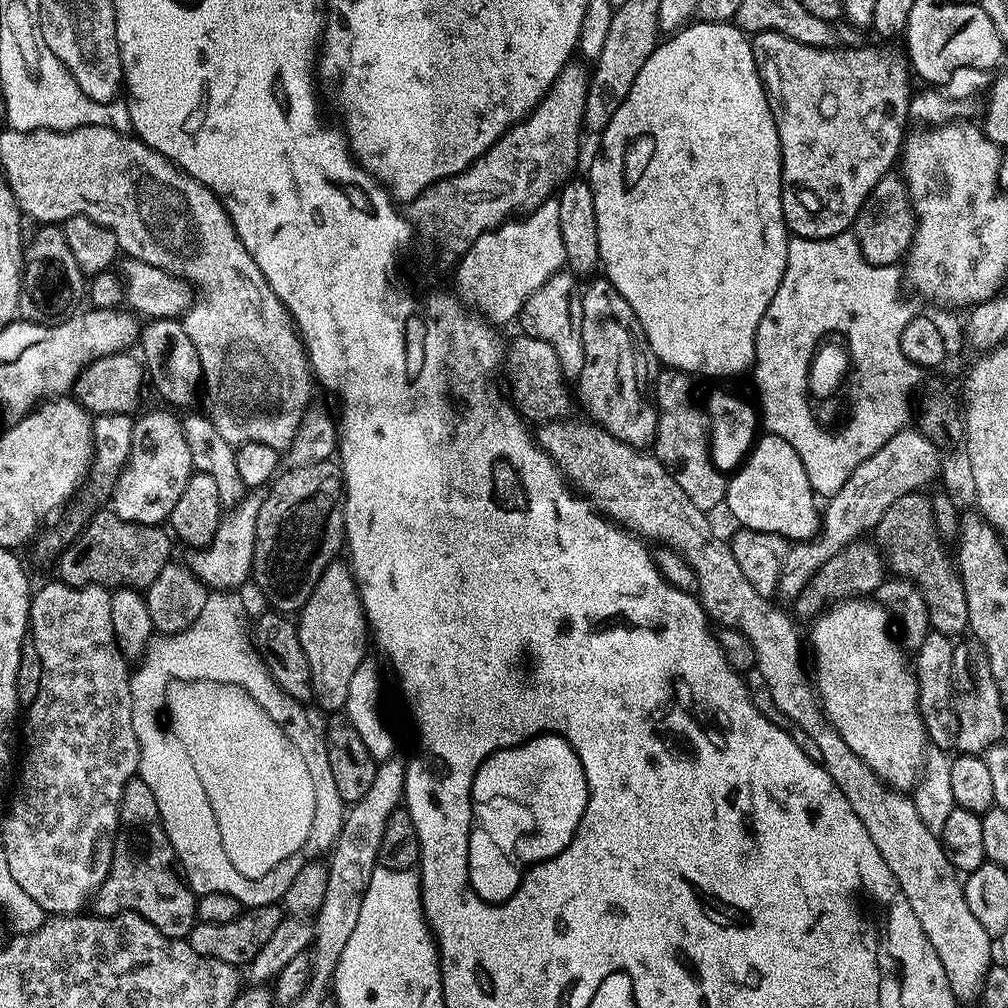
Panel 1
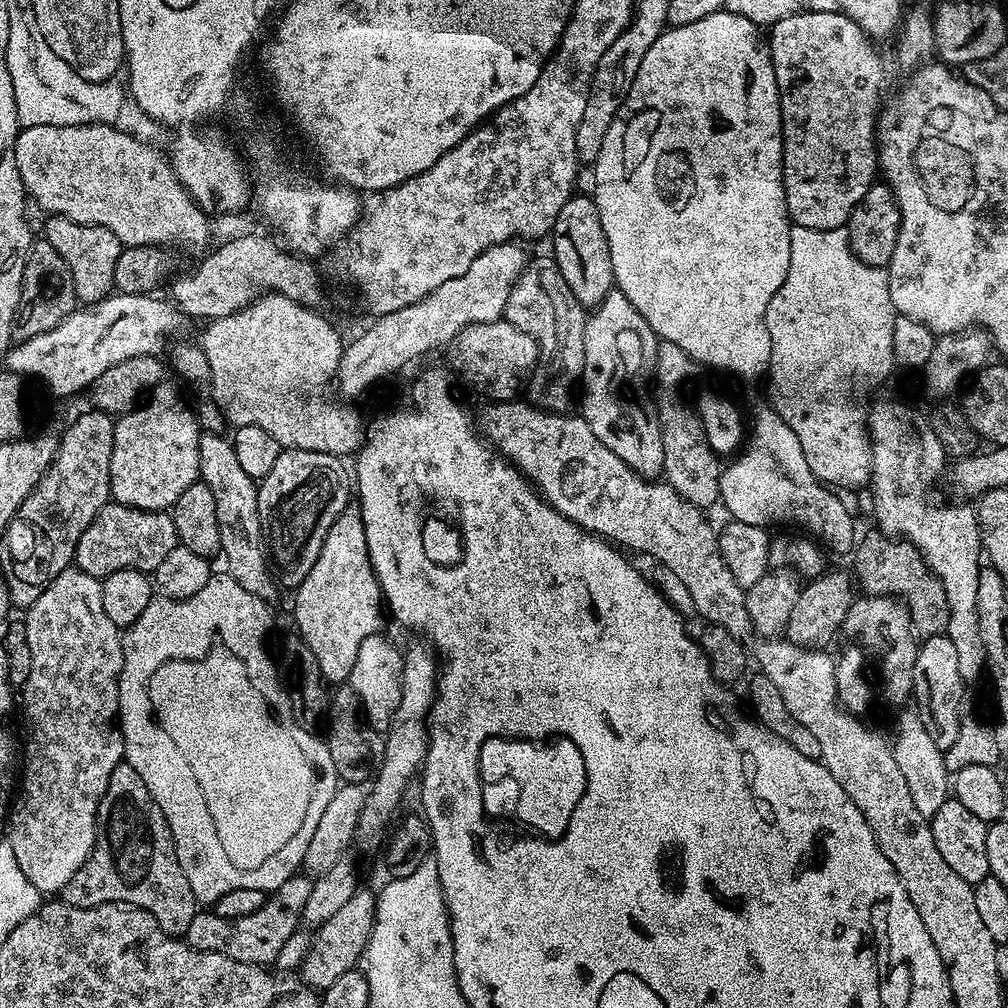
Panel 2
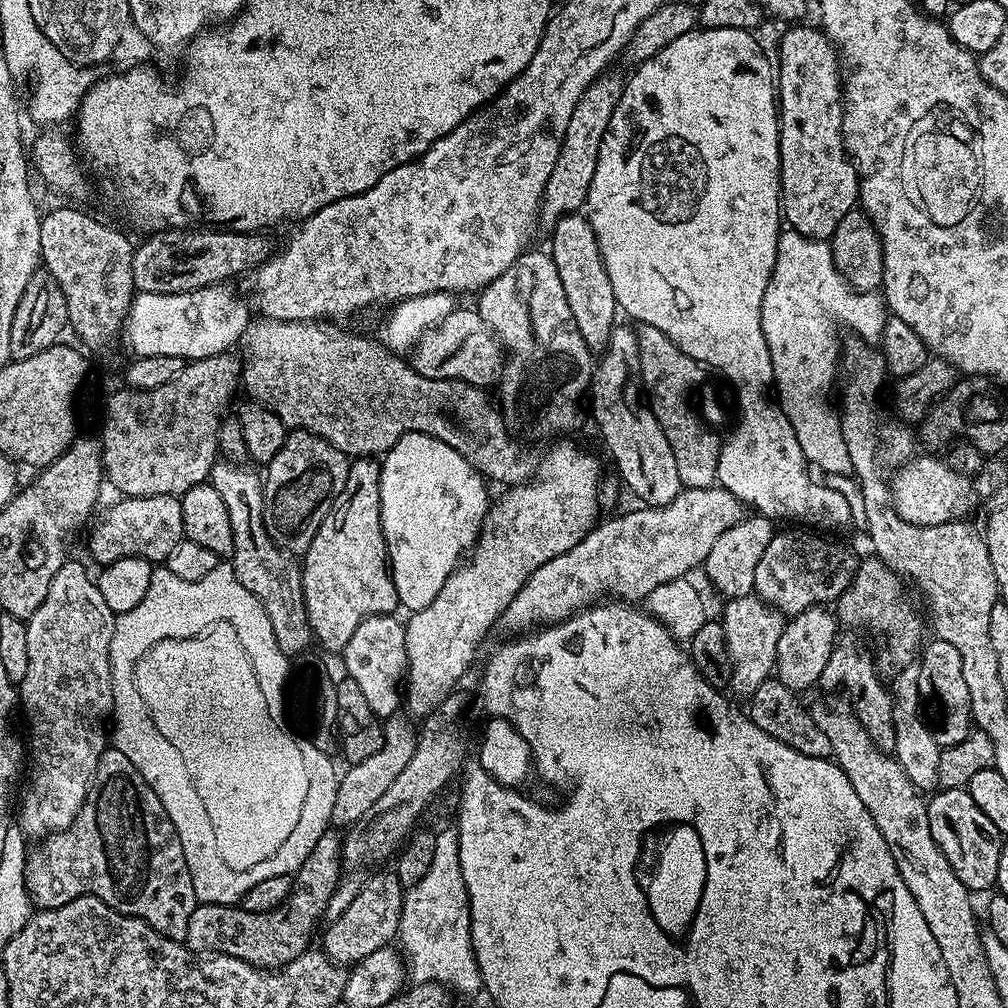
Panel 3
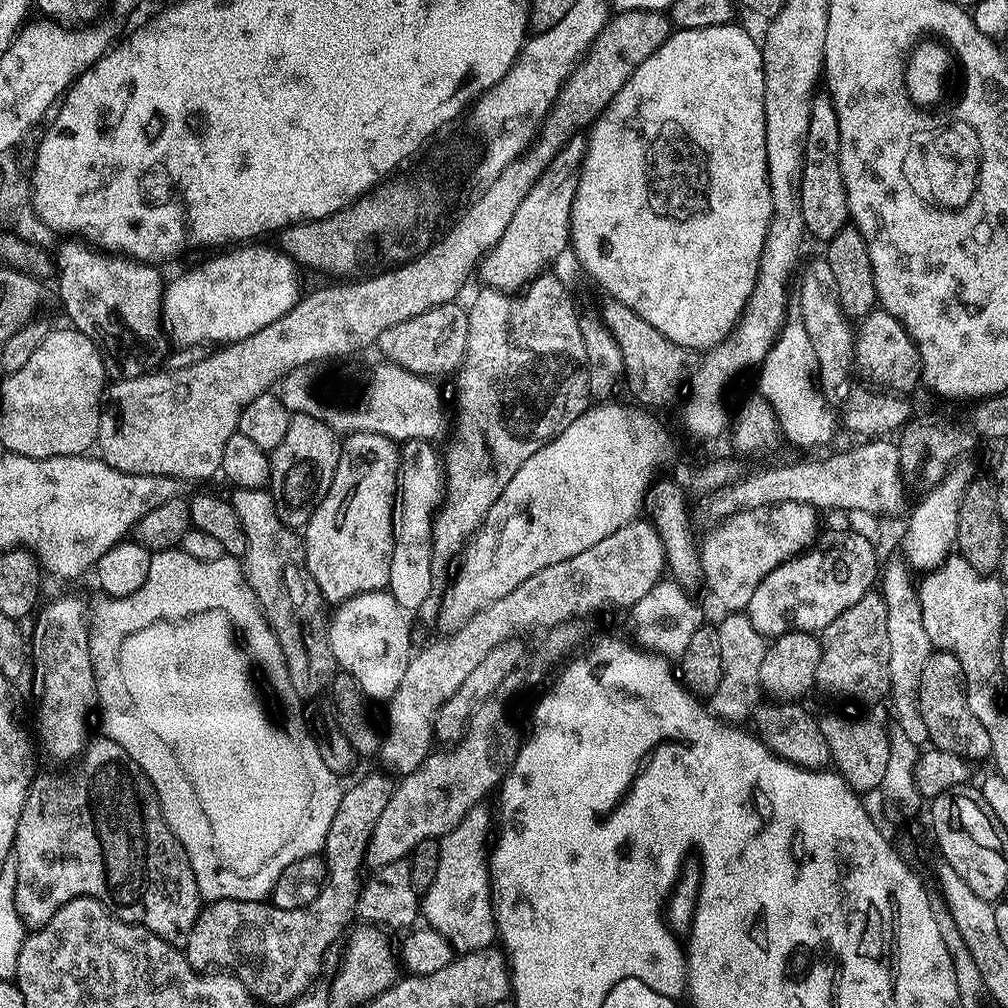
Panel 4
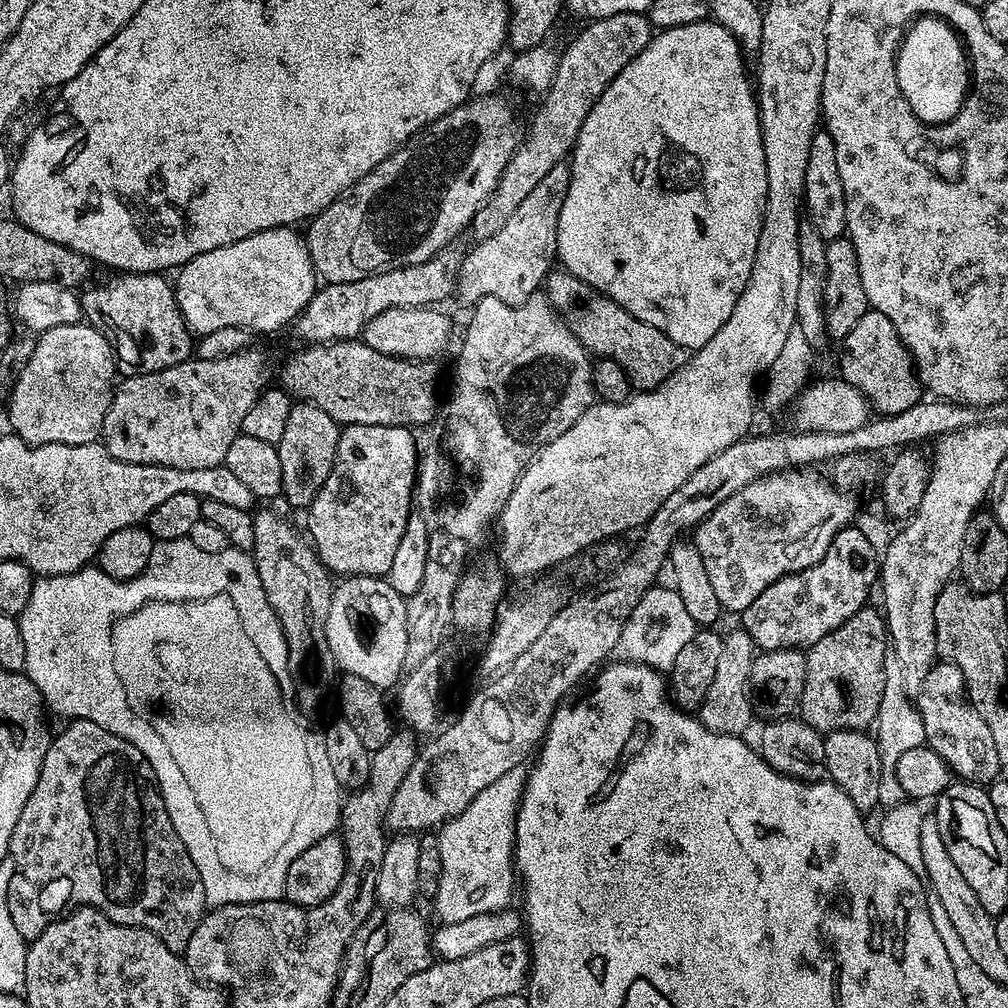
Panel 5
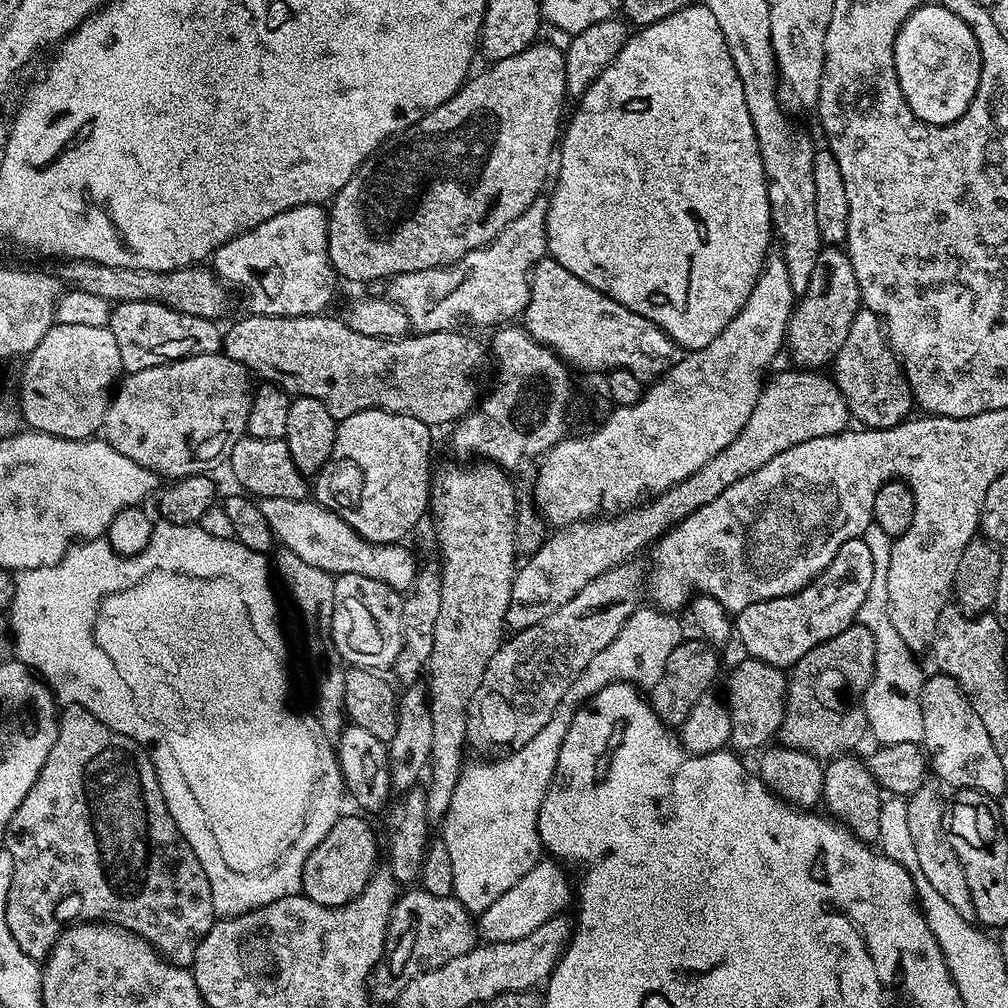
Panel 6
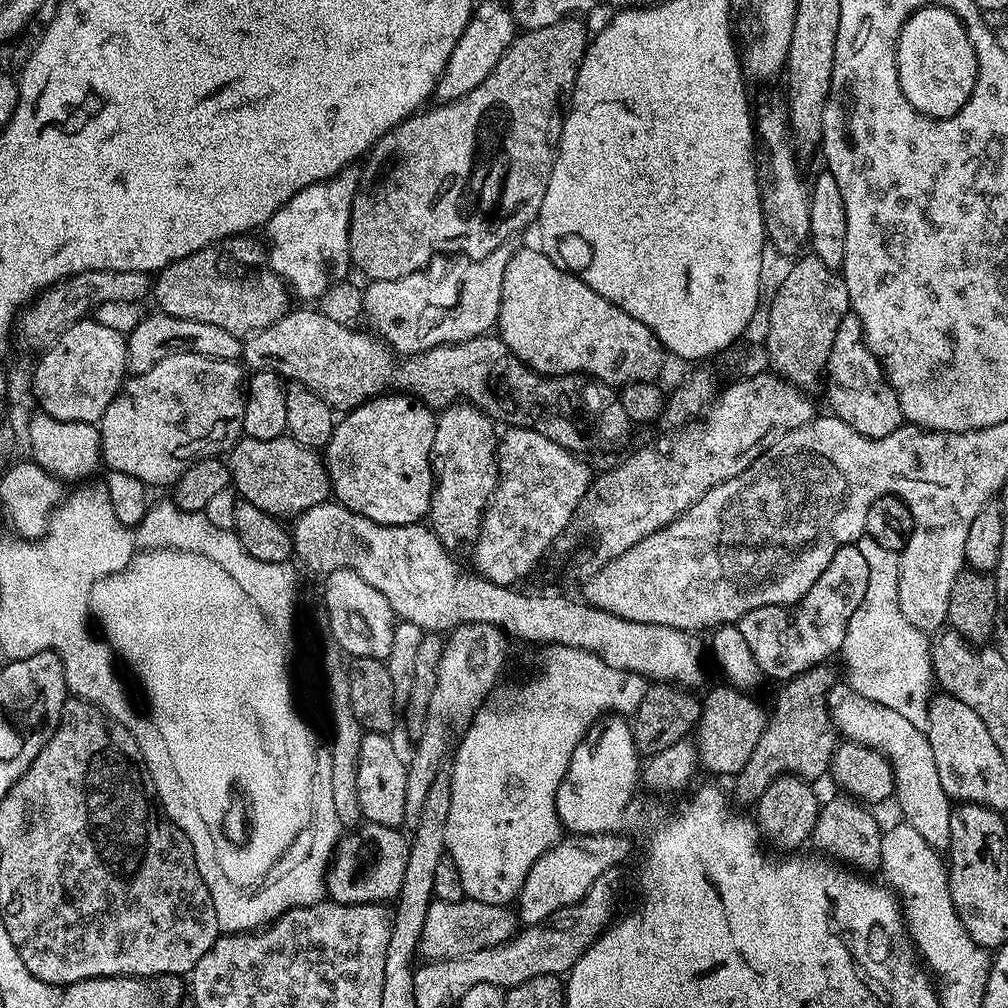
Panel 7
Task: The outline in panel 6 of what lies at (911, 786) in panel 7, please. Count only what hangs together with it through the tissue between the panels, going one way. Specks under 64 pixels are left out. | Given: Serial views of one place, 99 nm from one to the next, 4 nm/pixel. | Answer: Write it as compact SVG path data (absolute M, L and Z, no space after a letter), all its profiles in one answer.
M925 784L909 797L907 806L910 832L914 837L914 846L918 850L925 874L937 887L938 892L950 902L950 906L954 906L954 910L958 910L958 914L969 918L975 917L976 911L970 898L964 867L954 850L952 838L947 832L945 801L943 804L939 792L930 784Z

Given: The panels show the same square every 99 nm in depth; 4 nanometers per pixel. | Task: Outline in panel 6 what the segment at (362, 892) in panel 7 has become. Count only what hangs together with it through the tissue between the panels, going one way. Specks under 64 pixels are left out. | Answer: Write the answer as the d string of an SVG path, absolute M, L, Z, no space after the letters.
M341 815L330 834L306 858L302 870L302 892L319 904L349 904L377 875L380 844L376 832L360 816Z

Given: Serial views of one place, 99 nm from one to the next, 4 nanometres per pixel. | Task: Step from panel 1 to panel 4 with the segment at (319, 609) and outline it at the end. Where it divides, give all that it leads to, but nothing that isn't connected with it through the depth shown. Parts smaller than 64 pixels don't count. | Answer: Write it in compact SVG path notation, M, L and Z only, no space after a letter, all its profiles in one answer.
M356 432L343 437L338 470L334 470L334 482L330 482L326 498L322 498L322 502L309 518L308 525L302 529L306 566L314 582L318 582L318 590L329 605L339 606L355 596L387 589L396 541L394 509L398 504L399 479L400 448L397 441L369 432Z

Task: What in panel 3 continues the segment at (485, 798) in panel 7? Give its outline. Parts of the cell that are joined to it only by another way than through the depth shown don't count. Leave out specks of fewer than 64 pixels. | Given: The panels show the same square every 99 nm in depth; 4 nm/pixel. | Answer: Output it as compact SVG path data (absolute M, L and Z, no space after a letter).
M448 826L445 832L436 832L434 862L430 870L426 870L426 878L405 891L398 948L413 981L442 984L453 993L461 992L464 996L481 991L480 971L472 949L470 906L466 884L462 882L462 866L458 862L455 827Z

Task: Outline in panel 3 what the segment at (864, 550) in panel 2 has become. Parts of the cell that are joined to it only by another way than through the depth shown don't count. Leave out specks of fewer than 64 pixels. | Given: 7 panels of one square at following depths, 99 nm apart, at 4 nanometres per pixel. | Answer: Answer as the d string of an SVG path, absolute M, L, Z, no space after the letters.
M879 558L871 559L861 559L857 563L856 574L850 586L835 601L834 615L841 625L865 628L880 647L874 652L877 669L884 674L895 674L921 651L926 624L925 621L924 624L920 621L915 606L908 601L908 592L904 589L905 581L900 573L886 566L886 562Z

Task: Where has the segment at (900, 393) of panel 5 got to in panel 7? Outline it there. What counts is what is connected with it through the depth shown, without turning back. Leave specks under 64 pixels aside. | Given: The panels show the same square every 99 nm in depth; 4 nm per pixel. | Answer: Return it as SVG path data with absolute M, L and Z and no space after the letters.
M849 314L838 326L838 338L834 338L834 346L830 350L826 381L828 380L828 404L839 420L846 422L858 434L870 438L882 438L886 434L894 434L905 423L902 406L898 402L898 394L889 382L884 365L876 359L876 355L868 349L864 340L864 327L854 314Z

